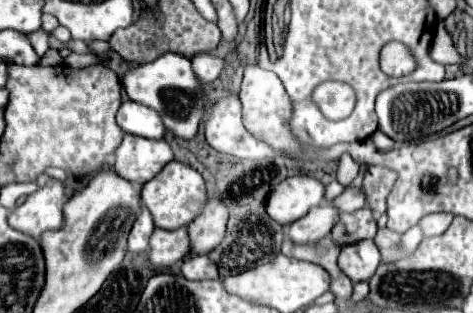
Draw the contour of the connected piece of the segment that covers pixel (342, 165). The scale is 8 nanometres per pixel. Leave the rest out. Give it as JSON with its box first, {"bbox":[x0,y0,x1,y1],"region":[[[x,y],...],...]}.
{"bbox":[337,153,359,185],"region":[[[343,153],[341,157],[345,157],[345,161],[341,161],[339,159],[339,169],[337,169],[337,181],[341,183],[341,185],[351,185],[351,181],[357,177],[357,173],[359,173],[359,165],[351,159],[351,155],[349,153]]]}

